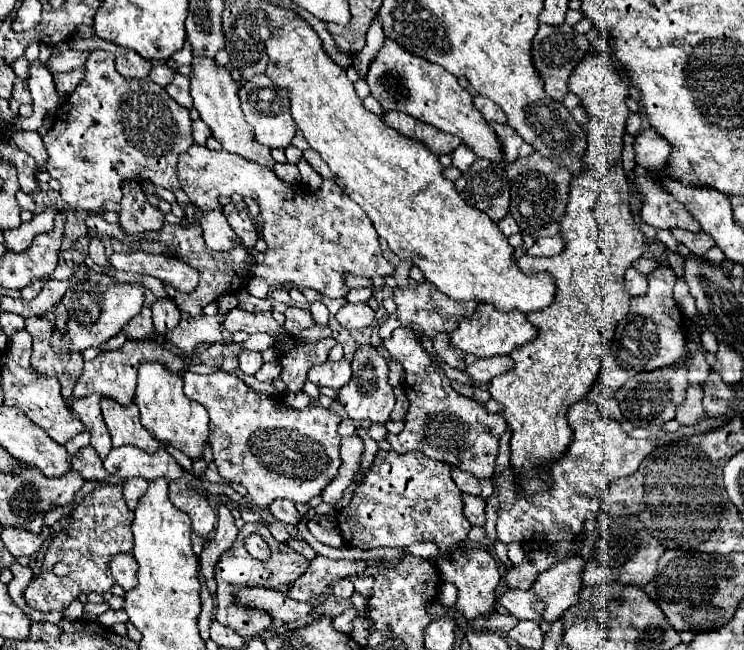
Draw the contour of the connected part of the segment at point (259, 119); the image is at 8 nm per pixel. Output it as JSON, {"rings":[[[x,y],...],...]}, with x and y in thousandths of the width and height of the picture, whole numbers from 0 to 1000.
{"rings":[[[347,117],[339,120],[336,126],[328,129],[323,138],[323,157],[325,157],[325,172],[331,188],[341,197],[344,215],[360,228],[387,228],[392,222],[392,212],[398,206],[398,194],[390,182],[390,157],[387,145],[376,135],[368,132],[368,126],[360,117]]]}

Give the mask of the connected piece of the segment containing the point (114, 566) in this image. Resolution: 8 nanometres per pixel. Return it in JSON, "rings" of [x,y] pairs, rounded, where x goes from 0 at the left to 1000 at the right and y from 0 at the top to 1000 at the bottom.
{"rings":[[[159,852],[151,862],[148,877],[156,898],[161,898],[167,908],[177,908],[177,902],[183,902],[183,862],[177,852]]]}

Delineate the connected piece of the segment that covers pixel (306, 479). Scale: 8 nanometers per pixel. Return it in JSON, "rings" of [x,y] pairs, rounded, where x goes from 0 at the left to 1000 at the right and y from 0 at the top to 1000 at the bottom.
{"rings":[[[247,572],[247,606],[255,615],[269,618],[282,637],[282,686],[288,692],[288,708],[293,714],[293,726],[304,742],[320,742],[333,754],[333,763],[347,778],[363,778],[374,766],[387,766],[392,772],[414,772],[449,738],[457,708],[457,671],[454,652],[457,643],[452,634],[438,631],[433,625],[395,631],[376,615],[360,612],[355,606],[333,597],[317,575],[285,572],[285,575],[263,575]]]}

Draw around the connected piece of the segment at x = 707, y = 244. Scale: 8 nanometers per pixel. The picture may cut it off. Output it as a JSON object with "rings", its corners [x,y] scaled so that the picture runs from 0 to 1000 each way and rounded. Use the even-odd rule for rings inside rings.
{"rings":[[[906,351],[903,354],[906,366],[917,375],[922,375],[922,382],[935,391],[935,394],[946,394],[957,378],[957,363],[952,363],[949,357],[941,357],[941,360],[930,360],[930,357],[922,357],[922,354],[914,354],[914,351]]]}

